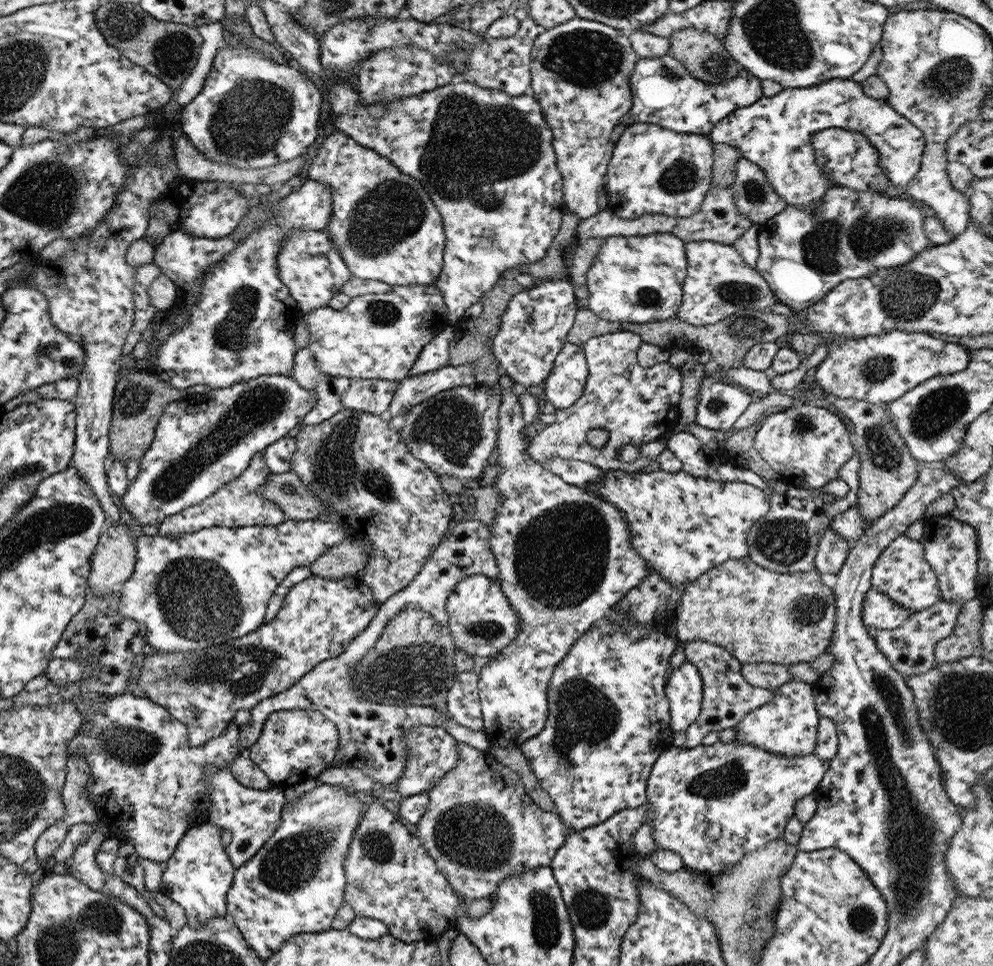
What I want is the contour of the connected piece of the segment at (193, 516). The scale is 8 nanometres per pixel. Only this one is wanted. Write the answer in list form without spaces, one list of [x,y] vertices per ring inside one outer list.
[[[264,450],[254,454],[250,466],[234,482],[228,482],[228,484],[216,490],[212,496],[209,496],[196,506],[185,508],[178,514],[173,514],[164,519],[164,522],[160,523],[158,534],[166,535],[166,537],[178,537],[178,535],[212,527],[276,526],[284,522],[287,517],[282,512],[282,508],[258,494],[258,487],[264,485],[271,474],[270,470],[266,468],[262,457],[264,457]]]

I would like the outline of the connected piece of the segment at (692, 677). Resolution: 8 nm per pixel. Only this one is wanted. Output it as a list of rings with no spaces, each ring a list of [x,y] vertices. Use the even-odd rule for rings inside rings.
[[[685,659],[668,676],[665,694],[669,702],[671,729],[674,732],[686,730],[701,712],[703,684],[698,667]]]

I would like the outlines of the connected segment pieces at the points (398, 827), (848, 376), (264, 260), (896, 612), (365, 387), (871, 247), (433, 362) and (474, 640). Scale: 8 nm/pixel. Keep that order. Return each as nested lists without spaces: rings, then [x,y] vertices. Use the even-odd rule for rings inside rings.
[[[374,801],[367,806],[367,812],[352,837],[348,857],[344,860],[348,882],[343,900],[353,908],[356,917],[381,921],[388,927],[388,934],[407,943],[426,940],[436,943],[447,930],[456,926],[457,913],[462,912],[459,894],[427,854],[419,838],[411,834],[392,812]]]
[[[891,331],[874,337],[836,338],[828,340],[825,345],[828,353],[814,374],[822,390],[840,398],[874,405],[886,405],[930,378],[961,372],[971,362],[970,349],[962,344],[932,338],[927,333]]]
[[[307,180],[297,191],[281,199],[280,203],[274,207],[274,215],[272,215],[270,219],[266,219],[266,221],[260,225],[260,229],[256,229],[254,233],[242,237],[240,243],[238,243],[230,253],[222,257],[222,260],[210,265],[210,267],[204,271],[202,285],[200,285],[200,295],[197,296],[197,304],[194,303],[193,306],[183,308],[187,313],[187,320],[181,324],[180,328],[175,328],[171,334],[167,334],[167,336],[159,342],[158,349],[156,349],[154,353],[150,353],[151,340],[155,340],[155,337],[161,332],[164,326],[172,326],[173,312],[167,310],[166,312],[158,311],[155,313],[151,322],[151,339],[138,342],[138,344],[134,346],[134,350],[132,351],[133,360],[136,363],[142,360],[147,361],[149,363],[147,364],[147,369],[142,370],[156,376],[160,380],[164,380],[166,384],[170,384],[172,388],[178,388],[178,390],[200,384],[206,385],[211,389],[225,389],[235,384],[249,381],[250,379],[256,379],[260,376],[274,376],[276,374],[291,377],[293,374],[293,365],[295,364],[295,354],[297,352],[296,345],[294,345],[294,327],[300,322],[302,313],[300,312],[299,304],[294,301],[288,287],[286,287],[286,285],[282,283],[282,279],[280,279],[280,271],[278,271],[278,252],[280,252],[280,248],[282,248],[282,242],[284,242],[286,234],[288,234],[292,228],[294,228],[294,230],[322,230],[326,228],[328,221],[330,221],[330,213],[332,213],[332,201],[334,201],[332,200],[332,190],[330,190],[326,184],[318,182],[318,180]]]
[[[871,587],[863,600],[862,622],[870,630],[894,630],[902,626],[914,612],[906,610],[886,594]]]
[[[366,379],[354,380],[342,395],[343,408],[362,410],[378,416],[389,410],[398,381]]]
[[[831,186],[824,197],[822,197],[822,210],[820,210],[817,216],[811,214],[810,206],[808,207],[796,207],[792,205],[786,205],[786,208],[782,212],[776,214],[774,218],[770,218],[769,221],[762,223],[758,226],[758,260],[756,260],[756,270],[758,274],[768,282],[770,288],[774,290],[776,294],[775,298],[780,302],[784,303],[785,306],[788,306],[795,316],[799,316],[802,310],[813,306],[814,303],[819,302],[824,295],[830,289],[834,288],[838,283],[848,279],[848,278],[862,278],[876,273],[880,268],[896,267],[908,263],[908,261],[914,259],[918,253],[922,250],[928,248],[932,245],[932,242],[928,240],[926,232],[924,232],[924,221],[926,221],[926,216],[922,212],[922,205],[915,203],[909,197],[903,196],[900,197],[890,197],[887,194],[876,194],[876,192],[858,192],[858,190],[852,190],[852,188],[846,188],[846,186]]]
[[[444,323],[442,332],[433,335],[433,340],[422,348],[418,361],[411,369],[409,377],[446,368],[450,357],[450,342],[454,336],[456,334],[453,326],[449,323]]]
[[[484,574],[464,576],[446,601],[448,628],[456,649],[464,650],[472,656],[491,657],[512,642],[520,631],[518,612],[512,608],[508,598],[502,592],[499,580],[493,580]]]

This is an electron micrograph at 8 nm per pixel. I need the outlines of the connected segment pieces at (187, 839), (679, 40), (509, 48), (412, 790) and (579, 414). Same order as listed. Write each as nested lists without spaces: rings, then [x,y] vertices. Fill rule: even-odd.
[[[209,822],[192,826],[178,844],[174,855],[164,862],[160,892],[168,895],[185,911],[187,924],[200,927],[214,917],[226,917],[227,892],[232,885],[235,868],[222,846],[224,830]]]
[[[682,27],[669,36],[669,54],[690,71],[690,75],[708,83],[736,76],[740,64],[726,50],[722,40],[694,27]]]
[[[527,17],[520,21],[518,32],[512,36],[497,39],[486,36],[484,39],[476,39],[474,49],[470,51],[468,57],[468,67],[462,71],[459,80],[468,81],[482,88],[498,88],[510,97],[523,96],[531,86],[530,53],[536,37],[544,31],[544,27]],[[487,67],[492,77],[485,77]]]
[[[418,725],[406,731],[406,735],[402,735],[402,742],[406,744],[406,765],[395,782],[399,798],[427,793],[446,771],[458,765],[458,742],[444,727]]]
[[[624,331],[590,338],[582,346],[589,371],[584,392],[570,408],[557,410],[555,422],[528,442],[526,451],[534,461],[544,464],[546,457],[560,457],[582,461],[602,471],[626,471],[628,463],[618,458],[618,448],[627,445],[637,448],[673,432],[679,423],[681,368],[671,366],[668,361],[650,368],[640,366],[637,352],[642,344],[639,335]],[[593,428],[609,433],[608,445],[594,448],[587,442],[588,432]]]

